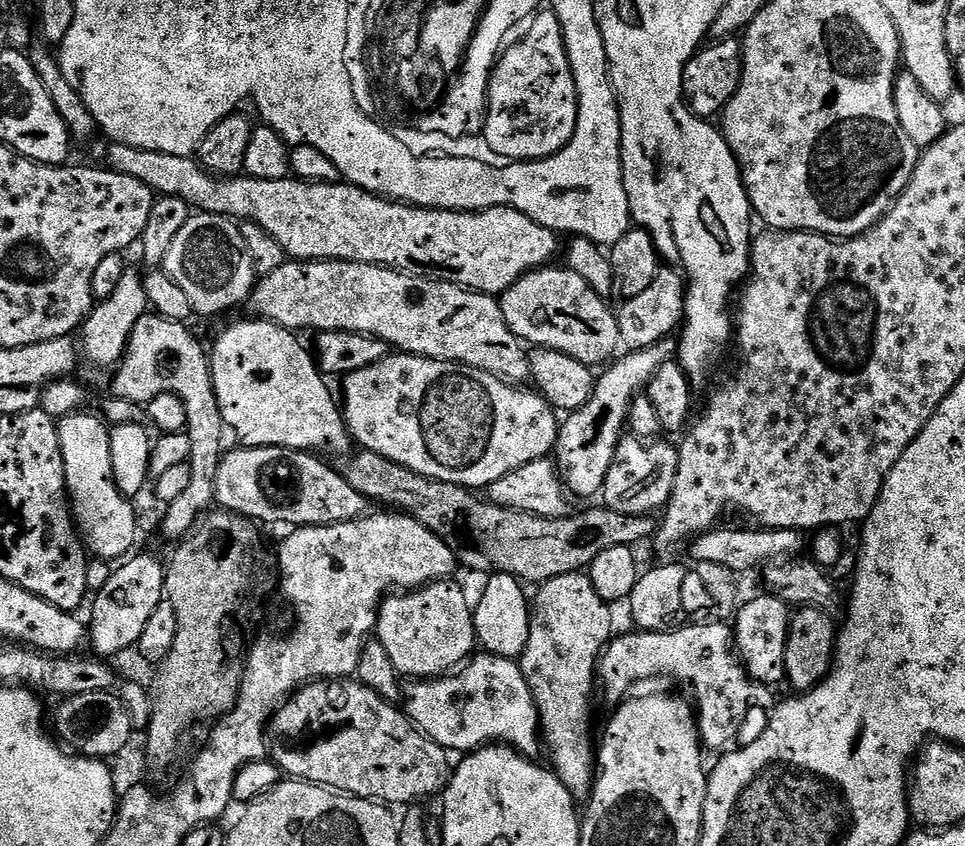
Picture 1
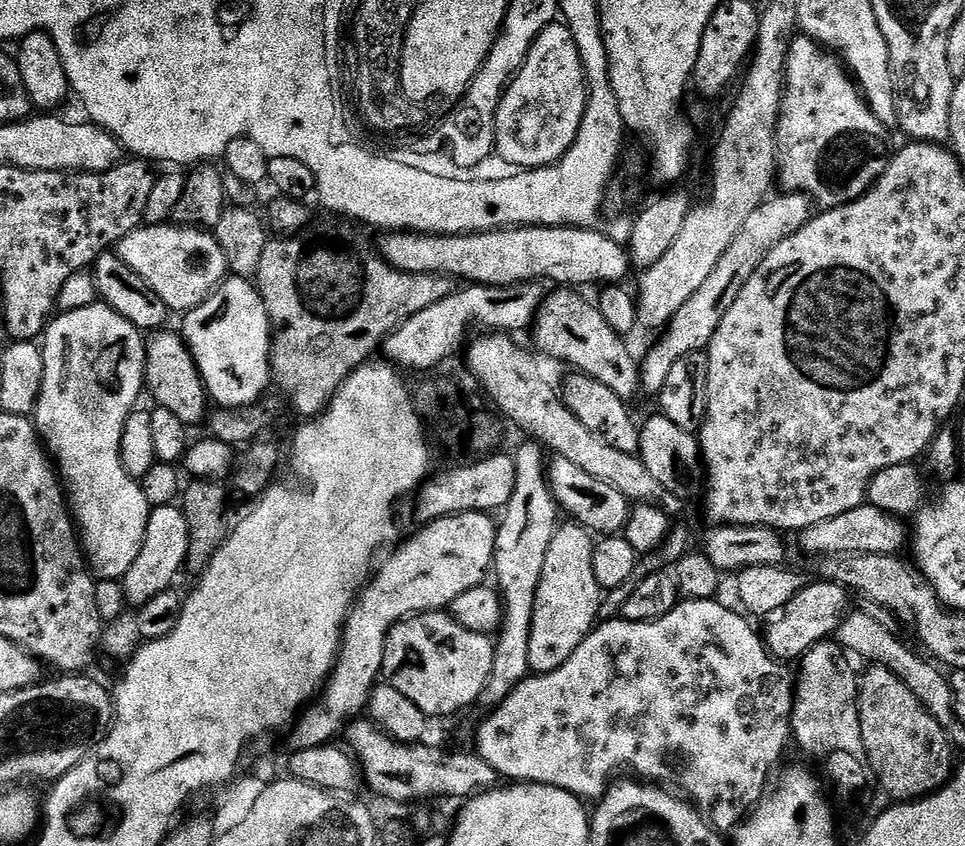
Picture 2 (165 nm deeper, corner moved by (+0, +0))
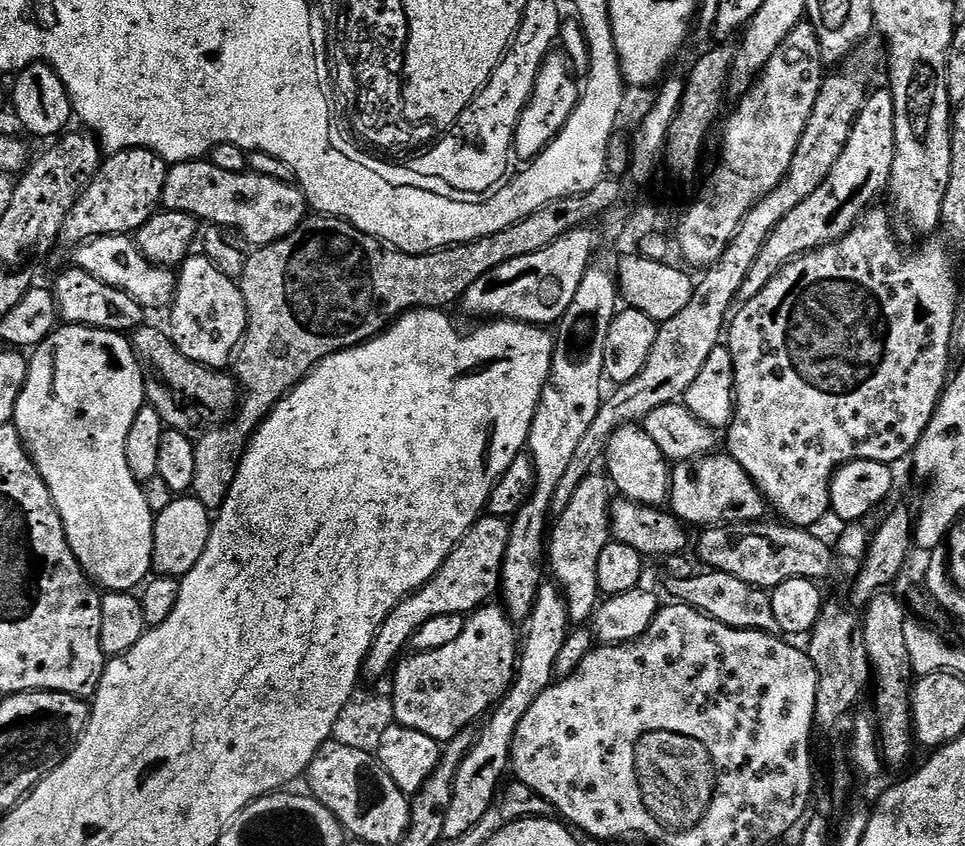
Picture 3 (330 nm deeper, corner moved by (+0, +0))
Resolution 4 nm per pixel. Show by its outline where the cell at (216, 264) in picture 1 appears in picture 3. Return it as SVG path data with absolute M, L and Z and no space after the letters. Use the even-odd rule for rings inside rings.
M98 236L94 240L85 240L75 249L75 267L81 268L87 274L92 274L106 286L120 290L138 303L145 310L151 308L167 309L176 296L177 273L170 268L162 268L152 264L138 250L135 239L127 236Z

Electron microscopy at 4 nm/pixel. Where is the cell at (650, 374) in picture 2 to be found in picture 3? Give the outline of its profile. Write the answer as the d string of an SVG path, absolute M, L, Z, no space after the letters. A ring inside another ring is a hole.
M873 91L861 106L860 113L852 124L850 138L838 162L834 162L834 170L830 170L826 182L822 182L822 186L818 186L818 190L814 190L814 194L810 194L806 202L801 202L794 210L790 210L790 214L786 214L786 218L782 218L782 222L778 222L766 246L762 246L762 252L758 254L758 260L754 262L750 274L746 274L746 280L742 282L738 295L741 301L754 298L754 294L760 293L766 282L770 282L770 278L778 274L778 270L785 268L796 257L813 252L823 244L840 240L879 201L876 199L885 195L892 177L896 143L892 93L883 91Z

